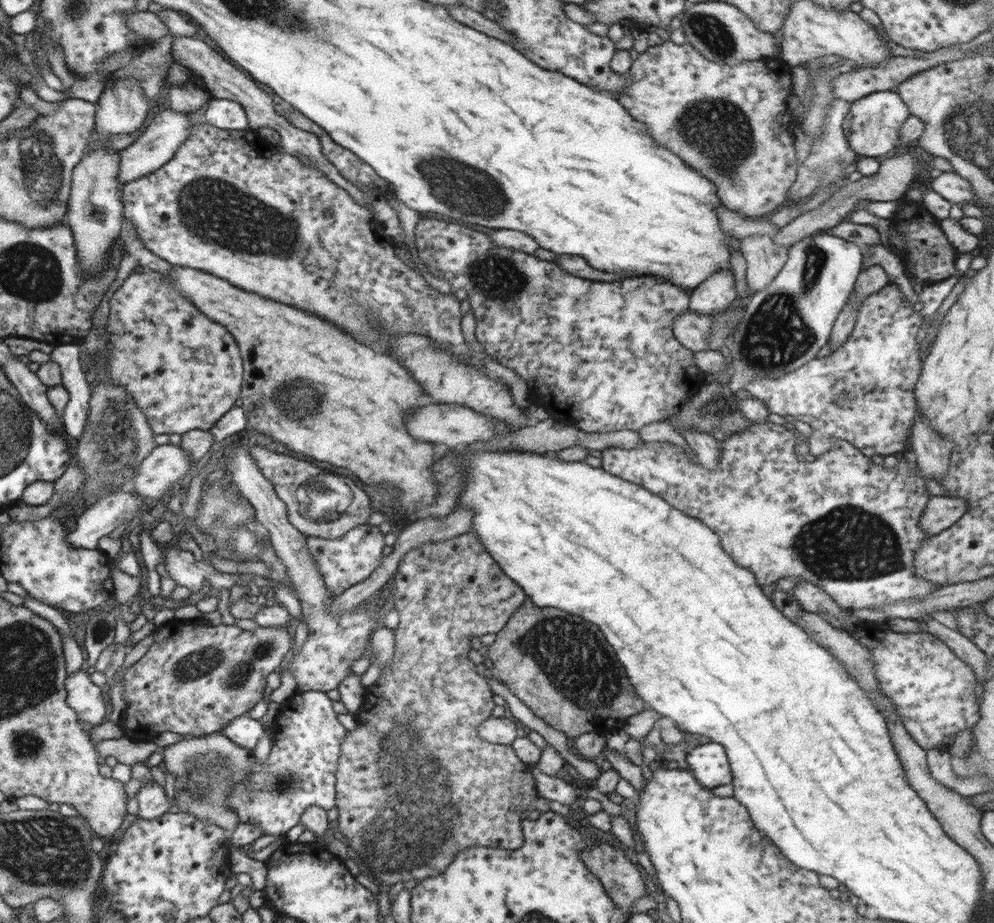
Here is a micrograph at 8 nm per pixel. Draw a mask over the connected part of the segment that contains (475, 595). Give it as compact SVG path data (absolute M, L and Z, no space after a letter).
M468 531L467 533L460 533L454 538L444 539L443 541L436 541L411 548L399 562L397 571L393 577L393 589L390 594L391 603L395 606L395 613L399 616L399 624L394 633L394 657L381 666L380 684L378 686L370 685L366 688L367 694L371 694L378 700L372 702L365 702L362 706L361 714L357 714L356 718L370 719L364 720L366 725L374 723L374 718L386 718L386 726L392 726L392 730L386 730L386 736L380 744L379 763L382 770L382 780L387 785L386 790L389 794L389 799L386 808L366 827L362 828L362 834L358 838L348 840L344 836L344 842L348 842L348 846L360 855L365 865L370 872L381 880L384 884L384 889L388 885L396 882L408 881L416 878L421 881L430 876L438 876L443 874L449 864L454 860L454 857L470 847L489 847L494 849L518 850L524 844L523 830L521 829L520 814L526 812L530 804L539 798L537 783L534 776L531 774L532 767L526 765L522 760L516 756L515 750L510 746L498 746L490 744L486 740L482 740L478 736L478 727L489 717L492 717L495 703L492 699L493 693L488 681L485 677L478 674L476 671L476 664L468 659L468 651L471 649L470 642L475 636L481 637L484 634L492 632L498 633L504 628L504 625L509 621L509 618L514 614L514 611L526 600L527 594L496 564L496 561L488 554L488 551L482 546L479 538L475 532Z

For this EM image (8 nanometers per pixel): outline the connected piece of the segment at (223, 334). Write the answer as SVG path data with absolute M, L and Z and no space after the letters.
M138 269L110 298L107 316L109 338L108 375L125 388L150 422L153 433L184 434L194 429L210 430L218 424L240 396L242 361L232 334L200 314L190 299L176 291L174 282L163 274Z

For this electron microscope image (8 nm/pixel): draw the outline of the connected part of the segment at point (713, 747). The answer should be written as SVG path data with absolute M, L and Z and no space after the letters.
M710 742L692 747L685 761L696 781L708 789L726 786L734 781L726 749L719 743Z

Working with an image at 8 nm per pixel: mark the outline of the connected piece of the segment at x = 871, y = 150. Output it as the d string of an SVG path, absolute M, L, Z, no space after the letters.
M896 90L876 91L850 105L843 127L851 149L859 157L887 157L902 149L900 129L910 116L908 105Z

